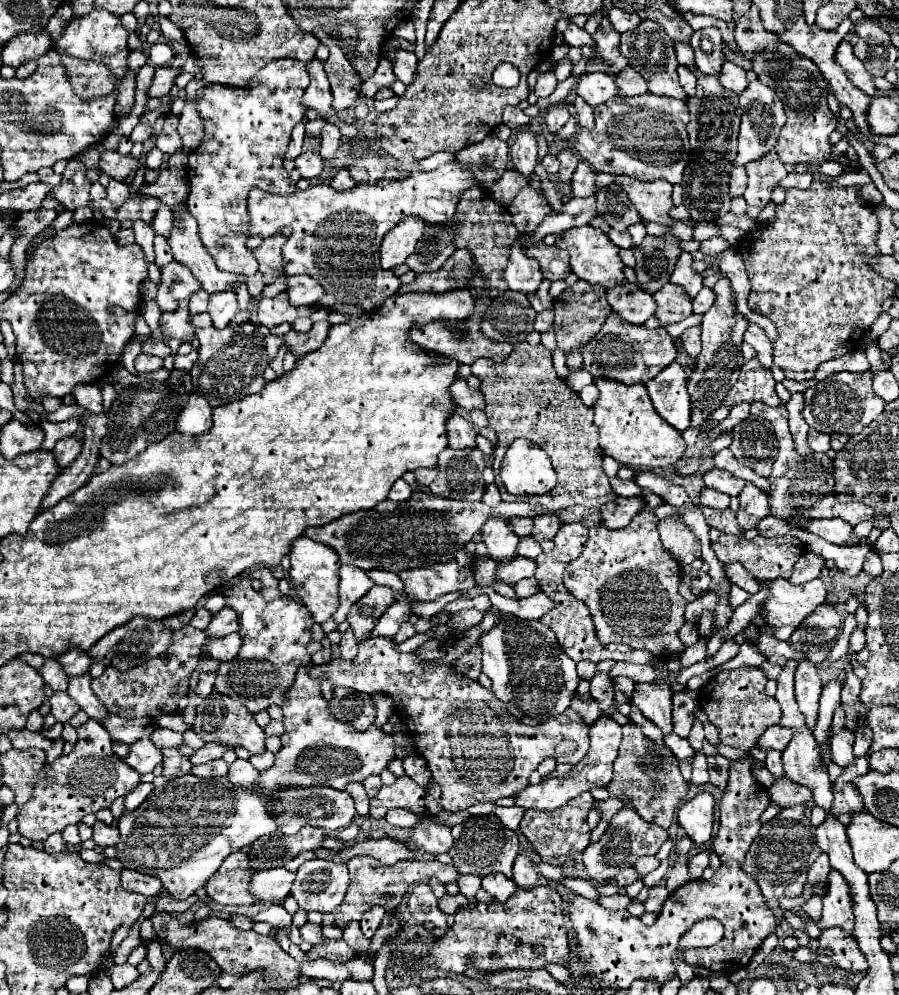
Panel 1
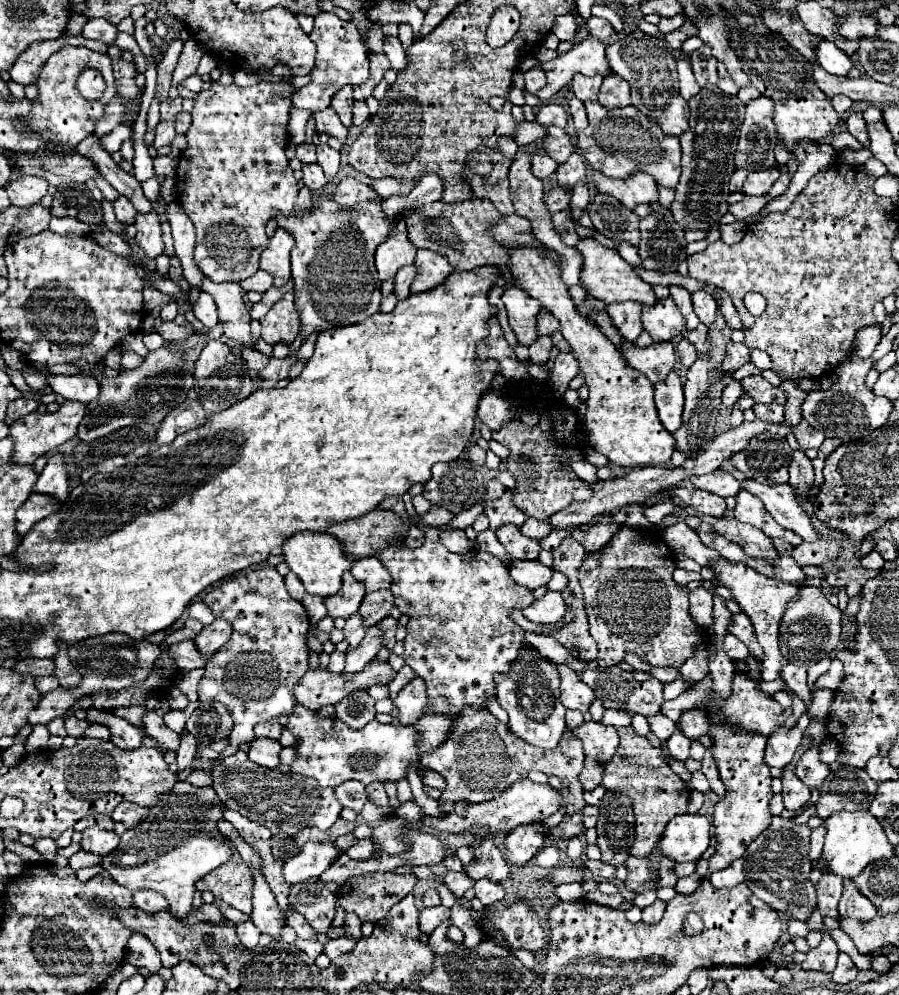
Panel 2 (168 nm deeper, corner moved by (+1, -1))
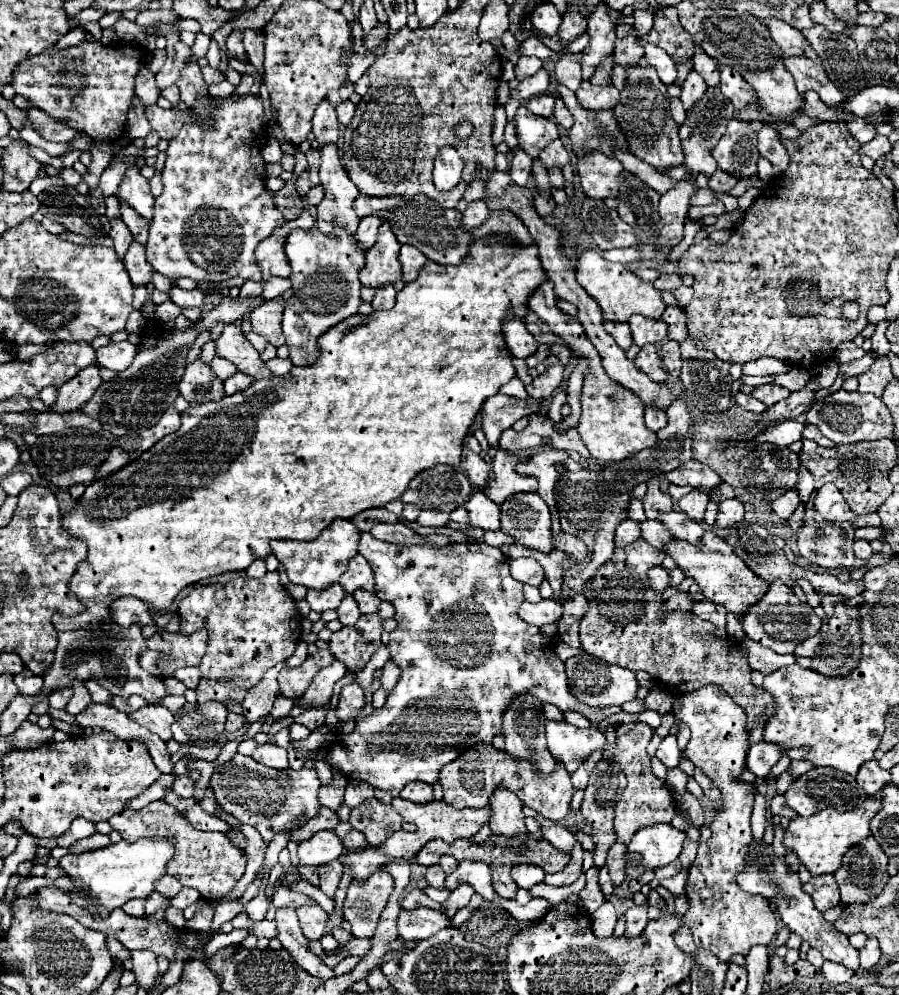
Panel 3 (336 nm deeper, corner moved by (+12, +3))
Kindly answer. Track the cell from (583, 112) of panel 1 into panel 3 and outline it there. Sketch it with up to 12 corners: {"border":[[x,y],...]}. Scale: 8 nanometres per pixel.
{"border":[[556,100],[554,120],[562,128],[572,128],[574,120],[564,102]]}

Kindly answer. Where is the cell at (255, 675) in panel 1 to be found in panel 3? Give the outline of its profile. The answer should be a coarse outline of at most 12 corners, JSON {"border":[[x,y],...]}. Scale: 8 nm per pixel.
{"border":[[278,580],[194,588],[180,634],[208,630],[196,694],[242,702],[292,656],[302,614]]}

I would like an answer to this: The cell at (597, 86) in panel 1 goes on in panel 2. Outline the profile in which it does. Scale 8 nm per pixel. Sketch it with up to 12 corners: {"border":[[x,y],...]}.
{"border":[[575,74],[571,88],[581,102],[597,100],[599,76]]}

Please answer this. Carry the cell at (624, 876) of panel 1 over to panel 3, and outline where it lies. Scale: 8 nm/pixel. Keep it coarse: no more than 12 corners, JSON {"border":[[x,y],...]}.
{"border":[[524,806],[528,818],[538,820],[544,836],[558,850],[570,852],[576,838],[562,824],[542,818]]}

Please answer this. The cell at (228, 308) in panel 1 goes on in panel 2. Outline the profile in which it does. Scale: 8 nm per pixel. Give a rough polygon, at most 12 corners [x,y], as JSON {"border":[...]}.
{"border":[[201,292],[193,312],[203,326],[219,324],[215,302]]}

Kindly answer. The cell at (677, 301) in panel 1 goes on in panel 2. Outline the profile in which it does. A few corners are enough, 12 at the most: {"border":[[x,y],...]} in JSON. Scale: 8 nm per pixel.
{"border":[[673,298],[641,312],[653,342],[677,340],[685,318]]}

